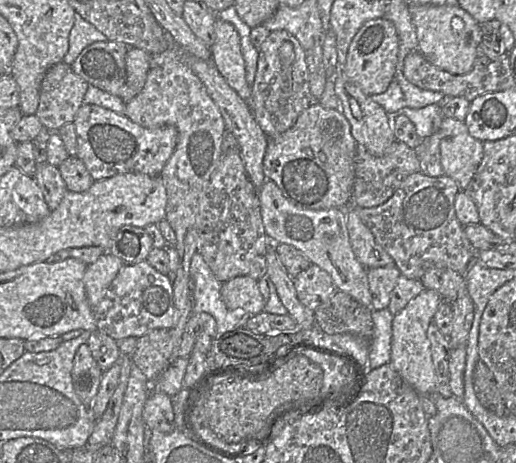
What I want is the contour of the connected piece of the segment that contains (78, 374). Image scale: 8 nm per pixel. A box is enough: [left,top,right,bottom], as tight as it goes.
[72,345,103,414]

